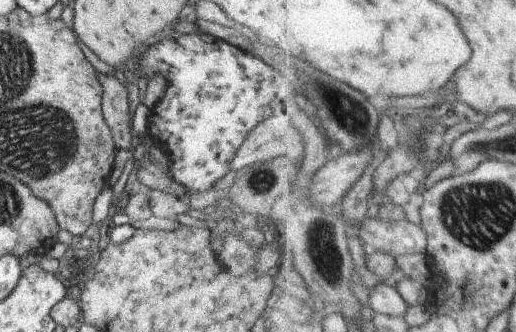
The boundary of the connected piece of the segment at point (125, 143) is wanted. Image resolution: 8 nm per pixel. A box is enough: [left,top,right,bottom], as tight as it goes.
[96,73,134,150]

